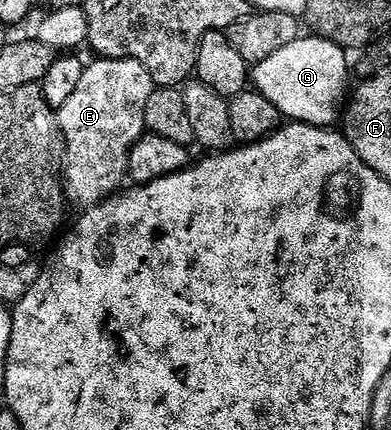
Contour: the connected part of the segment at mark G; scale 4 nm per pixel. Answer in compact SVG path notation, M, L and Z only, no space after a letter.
M306 35L253 66L250 79L255 92L269 99L283 118L295 124L331 128L339 118L337 101L348 83L346 57L347 52L333 41Z

